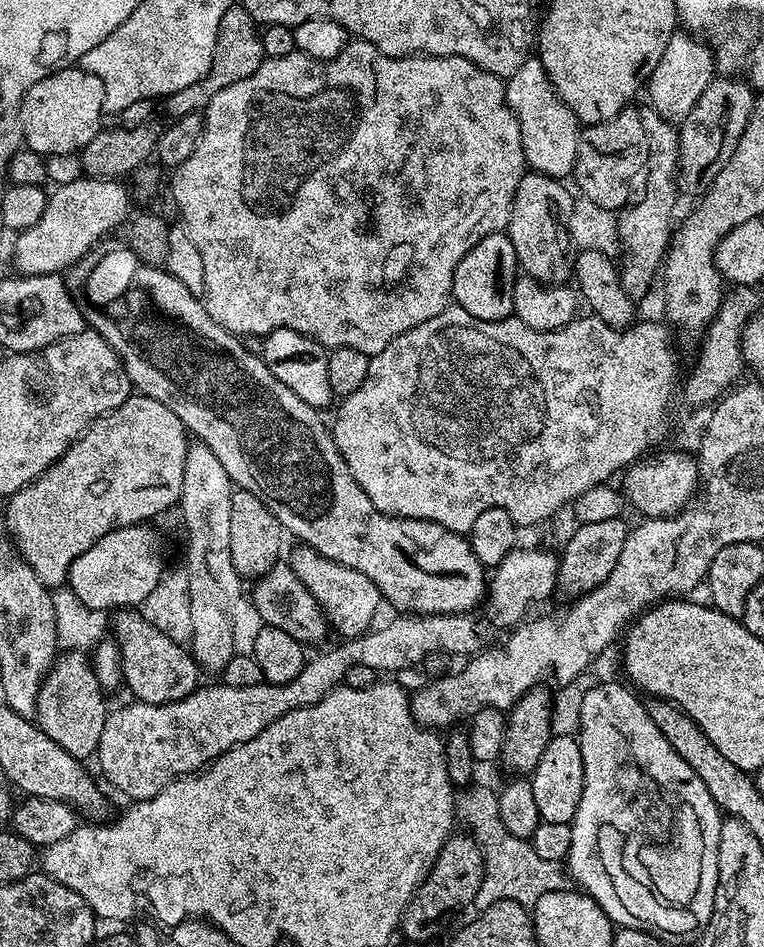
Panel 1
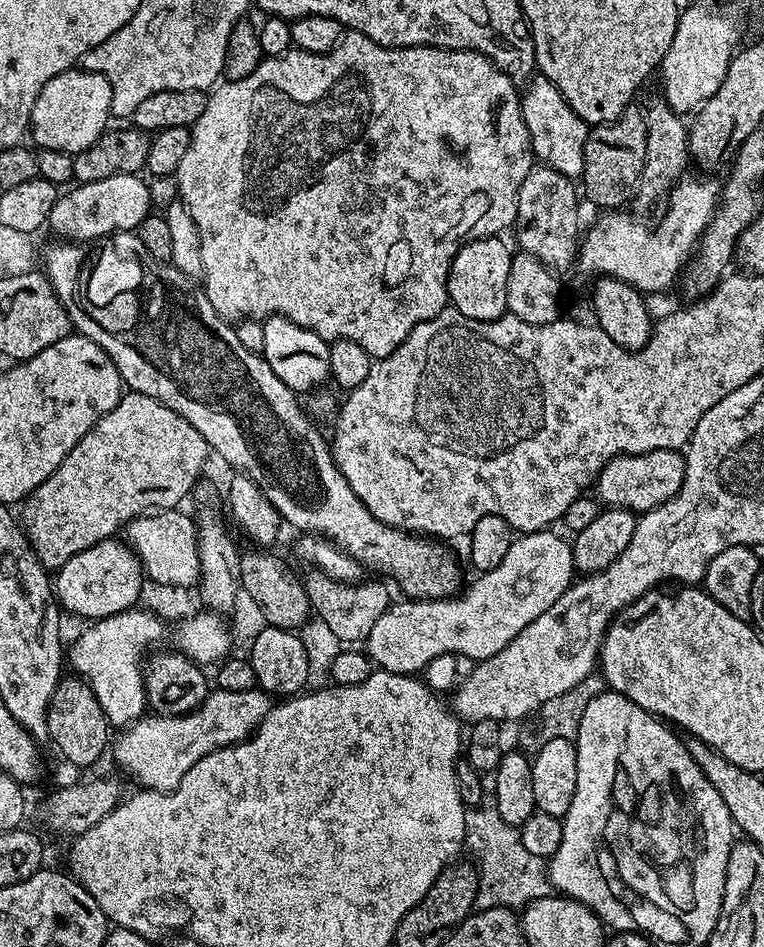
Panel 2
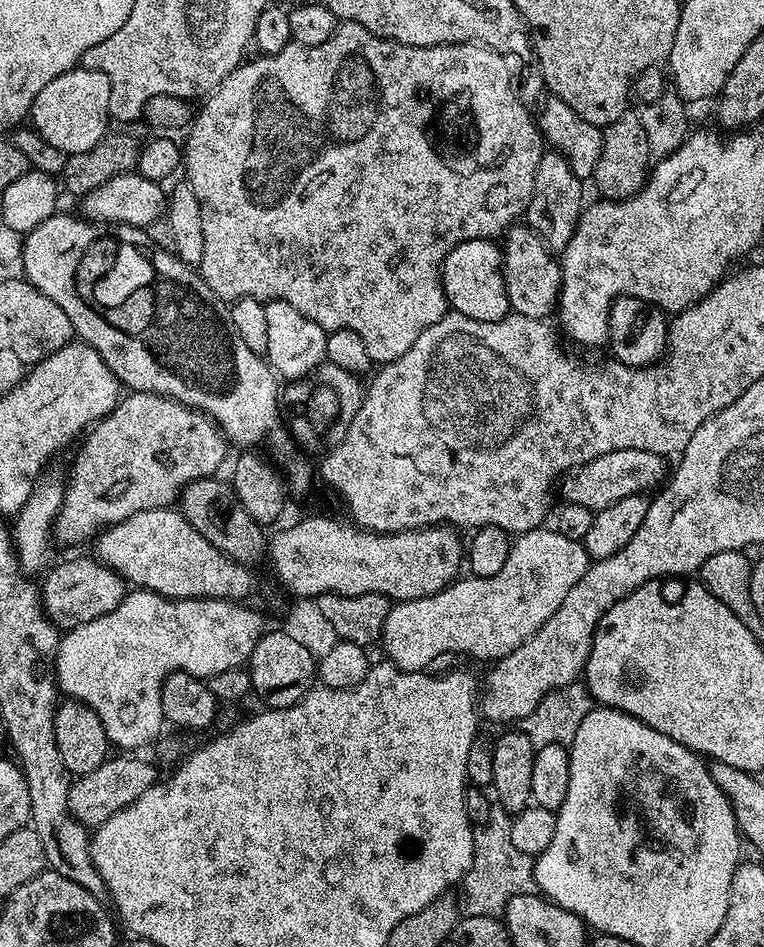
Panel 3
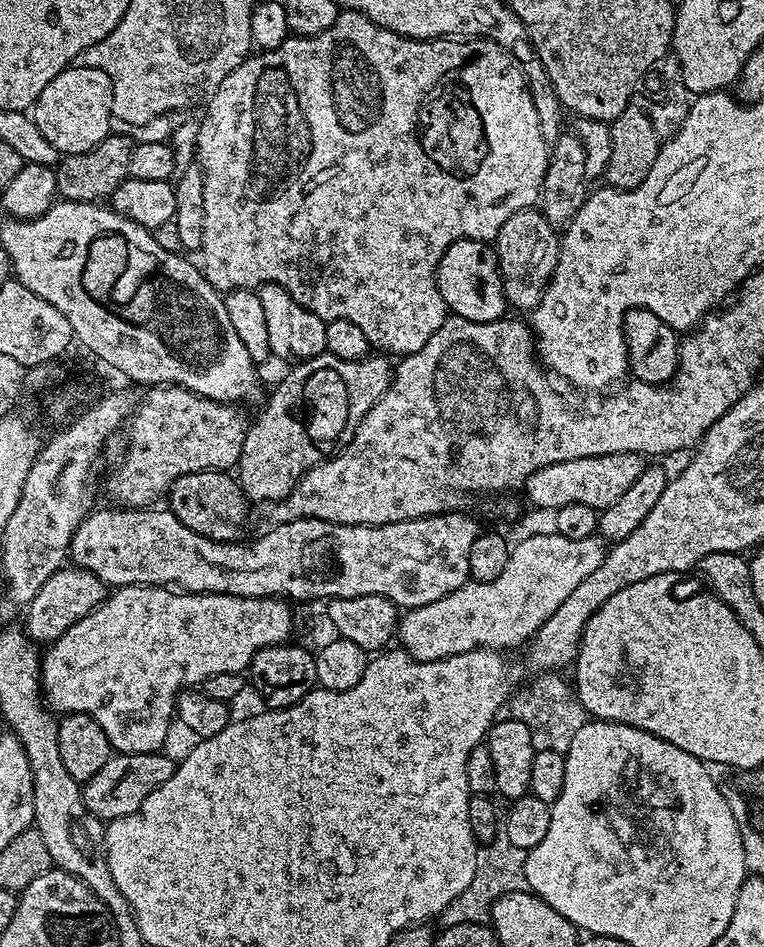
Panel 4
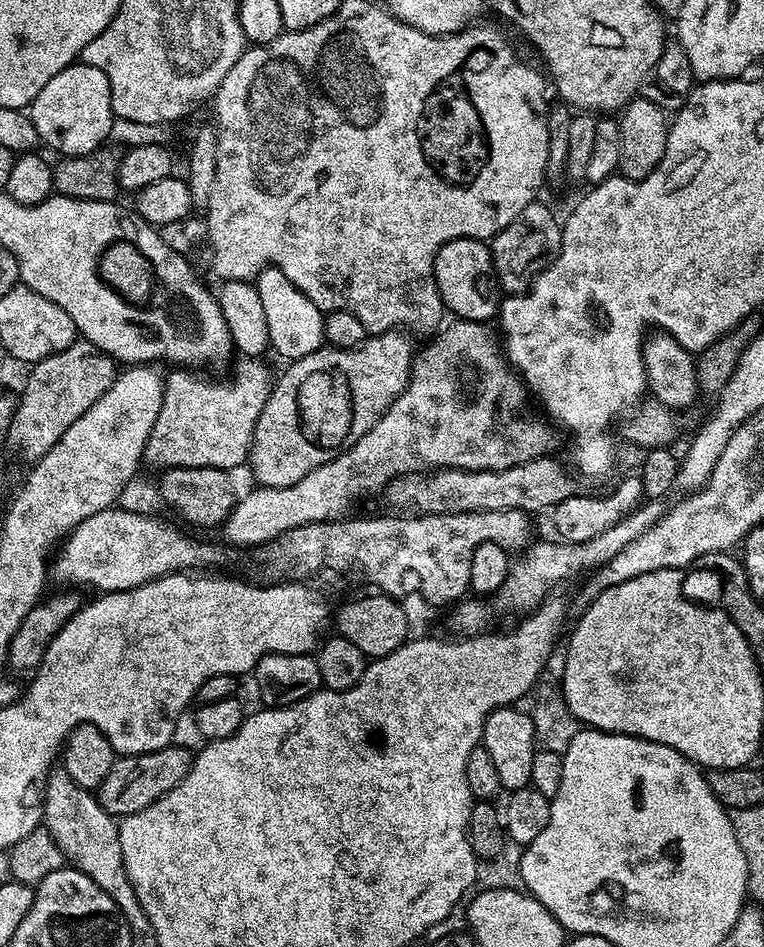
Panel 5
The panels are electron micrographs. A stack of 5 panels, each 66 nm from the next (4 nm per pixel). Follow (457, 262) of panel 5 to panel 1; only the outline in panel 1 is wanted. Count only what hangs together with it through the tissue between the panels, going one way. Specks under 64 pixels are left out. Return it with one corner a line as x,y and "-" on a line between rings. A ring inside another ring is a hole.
495,232
478,242
458,262
454,270
452,300
466,314
479,320
507,320
513,315
514,282
518,265
514,254
514,242
504,232

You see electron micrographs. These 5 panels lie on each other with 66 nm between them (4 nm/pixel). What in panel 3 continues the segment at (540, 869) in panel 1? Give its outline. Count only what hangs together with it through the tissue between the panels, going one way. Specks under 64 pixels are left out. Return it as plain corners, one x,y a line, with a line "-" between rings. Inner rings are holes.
498,814
488,823
473,829
472,869
469,872
460,893
463,913
467,916
501,917
510,898
522,894
537,895
535,857
522,852
514,842
510,842
511,821
505,815

